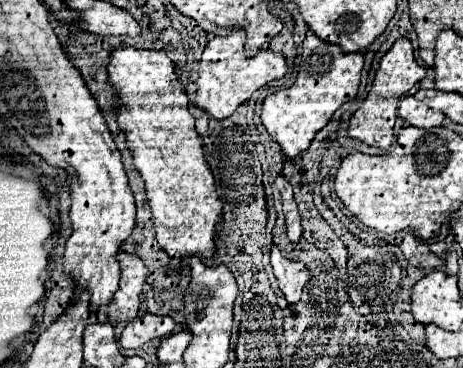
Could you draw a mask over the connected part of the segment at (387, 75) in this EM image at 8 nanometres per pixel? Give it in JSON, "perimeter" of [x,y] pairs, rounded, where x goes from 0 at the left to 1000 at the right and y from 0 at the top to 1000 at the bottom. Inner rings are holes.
{"perimeter":[[[860,106],[847,133],[825,155],[821,182],[812,193],[803,242],[795,264],[786,269],[782,291],[756,318],[752,334],[752,367],[760,378],[773,378],[790,394],[834,405],[851,389],[851,329],[855,329],[855,296],[864,285],[864,269],[920,204],[920,188],[907,182],[894,160],[894,133],[881,106]]]}

